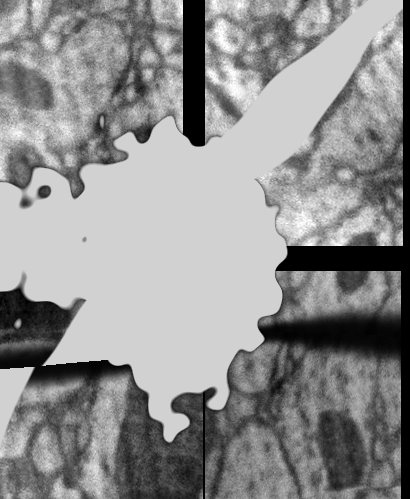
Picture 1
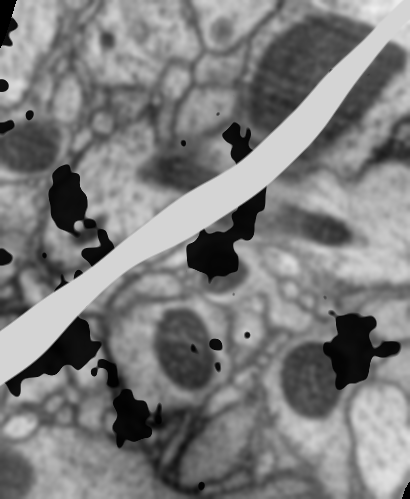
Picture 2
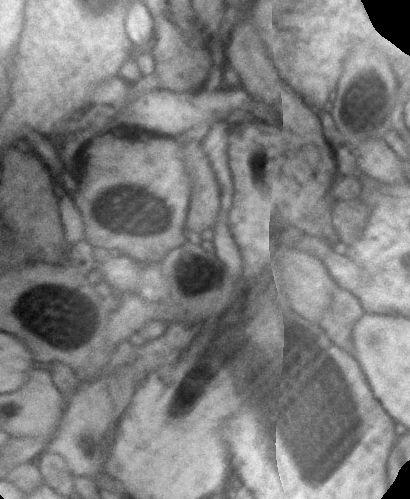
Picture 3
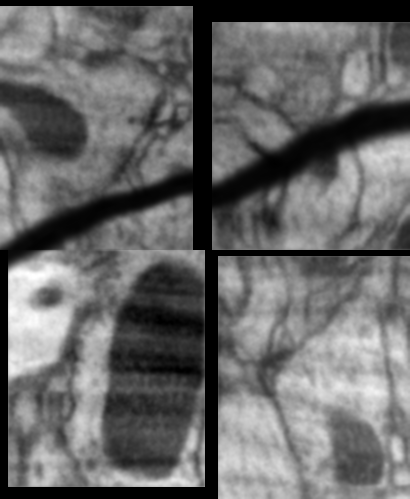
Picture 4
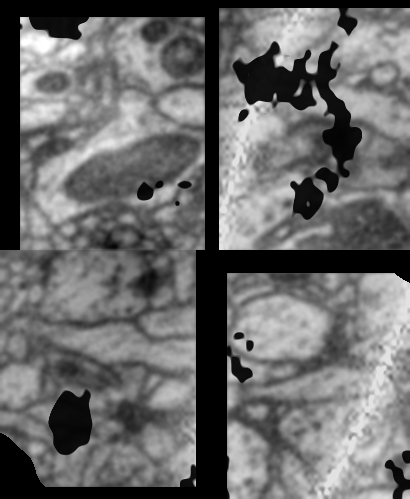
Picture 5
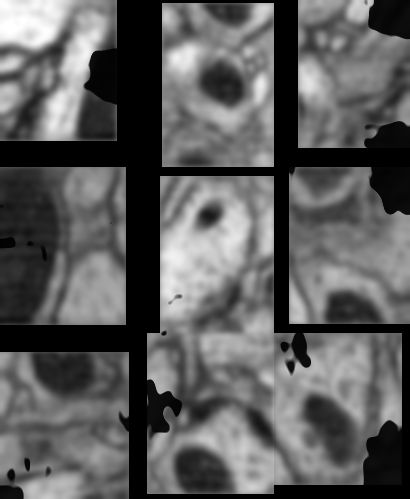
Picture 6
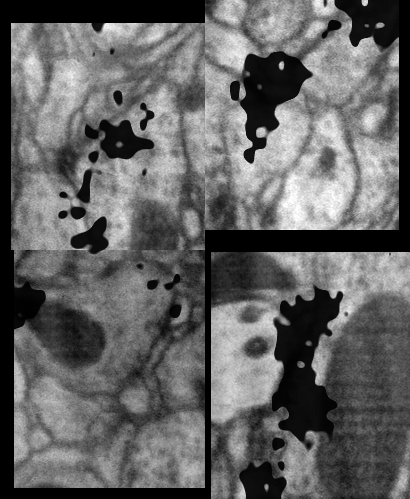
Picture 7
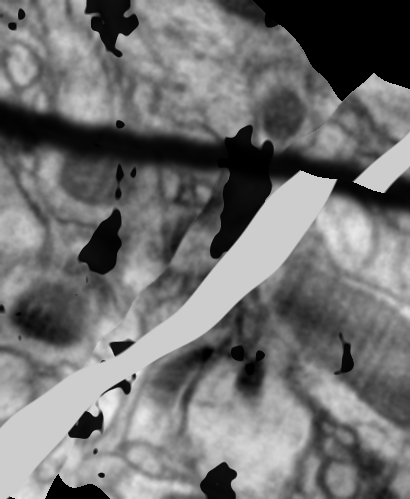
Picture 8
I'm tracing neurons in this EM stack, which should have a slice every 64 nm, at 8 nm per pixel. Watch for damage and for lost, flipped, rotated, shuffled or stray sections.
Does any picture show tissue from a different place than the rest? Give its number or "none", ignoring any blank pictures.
5

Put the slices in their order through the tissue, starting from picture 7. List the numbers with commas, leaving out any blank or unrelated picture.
7, 4, 1, 8, 6, 3, 2

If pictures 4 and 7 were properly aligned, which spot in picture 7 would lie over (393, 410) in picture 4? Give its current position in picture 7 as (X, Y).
(190, 187)

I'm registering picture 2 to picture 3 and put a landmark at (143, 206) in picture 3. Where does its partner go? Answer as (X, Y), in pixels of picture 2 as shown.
(177, 341)

